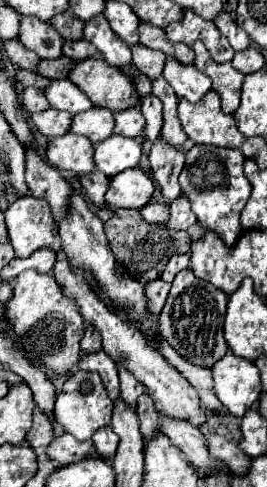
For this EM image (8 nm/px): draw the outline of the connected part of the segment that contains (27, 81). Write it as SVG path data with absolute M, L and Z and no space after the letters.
M17 69L17 81L23 85L23 87L39 87L39 89L43 89L43 87L47 87L47 79L45 77L41 77L39 73L35 73L35 71L23 71L23 69Z

